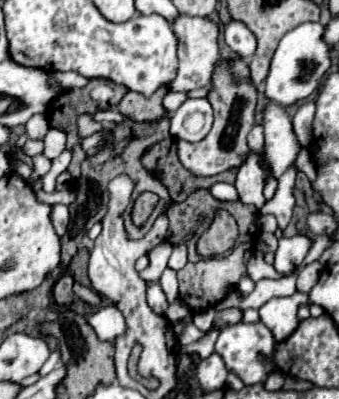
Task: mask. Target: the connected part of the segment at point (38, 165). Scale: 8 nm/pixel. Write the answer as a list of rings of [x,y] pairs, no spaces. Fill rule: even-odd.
[[[43,154],[32,157],[32,175],[30,175],[30,179],[26,179],[28,185],[34,185],[34,181],[45,175],[48,169],[50,169],[50,161]]]

